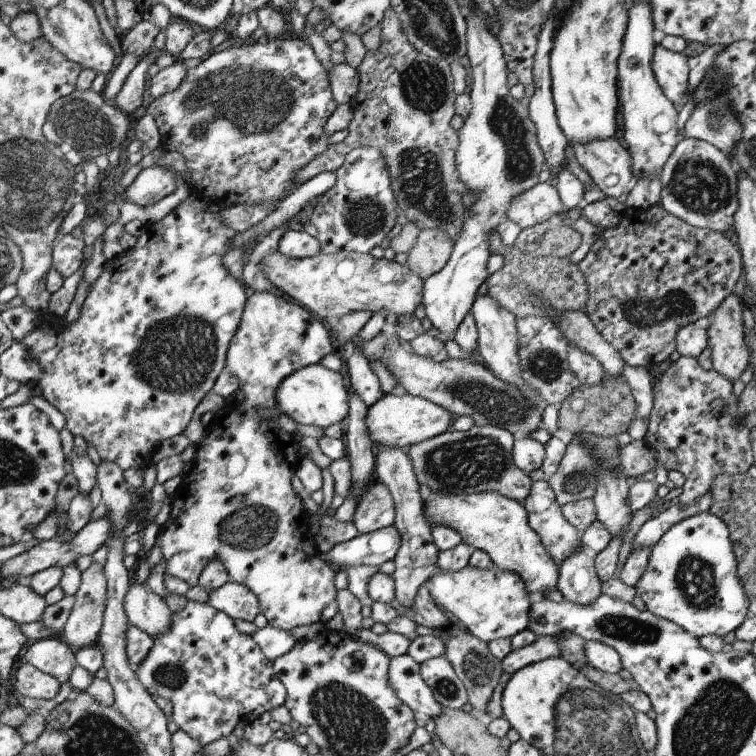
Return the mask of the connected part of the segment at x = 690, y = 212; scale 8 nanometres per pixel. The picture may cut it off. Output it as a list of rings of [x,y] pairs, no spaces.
[[[694,137],[682,139],[663,166],[659,179],[662,187],[659,203],[671,215],[699,229],[710,229],[719,233],[725,233],[732,229],[735,232],[733,224],[735,221],[734,215],[739,207],[737,195],[739,176],[731,158],[718,150],[713,144]]]

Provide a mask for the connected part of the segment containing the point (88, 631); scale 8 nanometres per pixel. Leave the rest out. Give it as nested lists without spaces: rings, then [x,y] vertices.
[[[93,562],[81,574],[73,609],[59,635],[75,654],[81,648],[96,645],[104,626],[108,590],[104,568]]]

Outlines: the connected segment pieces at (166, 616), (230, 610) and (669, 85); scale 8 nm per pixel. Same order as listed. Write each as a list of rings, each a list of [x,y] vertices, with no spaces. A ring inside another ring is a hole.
[[[134,576],[125,596],[124,608],[129,624],[142,629],[153,638],[170,632],[173,626],[173,612],[166,606],[164,599],[147,584],[139,585]]]
[[[230,581],[224,587],[208,591],[208,604],[239,620],[253,622],[260,614],[259,600],[256,594],[243,584]]]
[[[658,43],[652,70],[664,94],[680,109],[688,96],[687,52],[677,53]]]

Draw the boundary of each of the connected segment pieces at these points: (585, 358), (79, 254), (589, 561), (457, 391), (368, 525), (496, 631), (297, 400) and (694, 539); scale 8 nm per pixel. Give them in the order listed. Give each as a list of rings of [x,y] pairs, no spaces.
[[[570,342],[567,348],[567,364],[582,386],[591,387],[602,383],[605,379],[605,370],[601,362]]]
[[[72,233],[63,236],[58,242],[57,247],[53,248],[53,266],[54,270],[58,270],[62,278],[68,282],[68,278],[73,276],[82,266],[85,252],[84,239],[72,236]]]
[[[583,547],[562,563],[556,583],[566,601],[582,605],[592,604],[602,594],[594,559],[586,554]]]
[[[384,331],[377,334],[373,340],[363,341],[359,349],[368,360],[380,358],[395,377],[400,391],[425,398],[448,410],[454,418],[468,415],[474,418],[478,426],[492,425],[506,429],[512,434],[520,432],[526,436],[530,436],[542,426],[543,407],[531,403],[530,399],[525,400],[518,388],[500,380],[489,368],[475,363],[469,357],[446,358],[439,363],[430,357],[418,356],[409,345],[402,343],[398,335]]]
[[[374,481],[374,486],[360,497],[352,522],[359,534],[392,527],[395,521],[395,502],[386,485]]]
[[[465,566],[458,572],[442,571],[434,574],[426,583],[436,604],[454,614],[480,641],[511,639],[514,634],[528,629],[530,600],[523,580],[512,571],[479,569]]]
[[[321,363],[308,365],[286,378],[276,392],[277,408],[299,424],[313,424],[325,429],[335,422],[342,422],[349,415],[349,394],[341,371],[328,370]]]
[[[709,511],[695,514],[688,517],[665,532],[651,548],[651,555],[649,556],[649,563],[646,567],[645,573],[641,576],[641,579],[636,583],[636,596],[640,596],[646,605],[646,608],[657,617],[675,622],[679,624],[684,630],[687,630],[692,636],[697,639],[702,638],[704,635],[718,635],[719,637],[726,636],[730,632],[734,632],[747,618],[747,612],[749,609],[749,600],[745,595],[742,581],[737,573],[737,560],[733,551],[732,541],[729,537],[729,530],[725,521],[718,518],[715,514]]]

